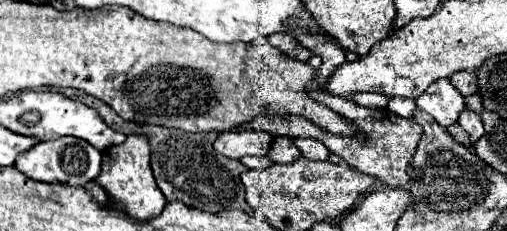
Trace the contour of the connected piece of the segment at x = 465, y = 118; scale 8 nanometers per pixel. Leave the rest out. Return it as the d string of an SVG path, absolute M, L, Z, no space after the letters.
M464 107L464 109L460 111L458 123L460 123L460 125L462 125L462 129L470 135L470 139L472 139L472 141L480 139L480 137L482 137L482 133L484 133L484 127L482 127L480 115L478 115L478 113L474 113L474 111L472 111L472 109L468 109L468 107Z

